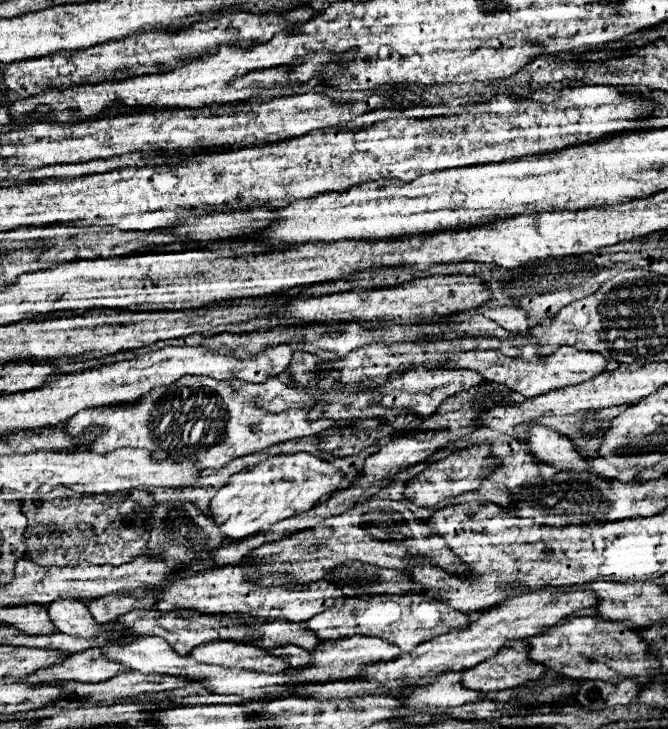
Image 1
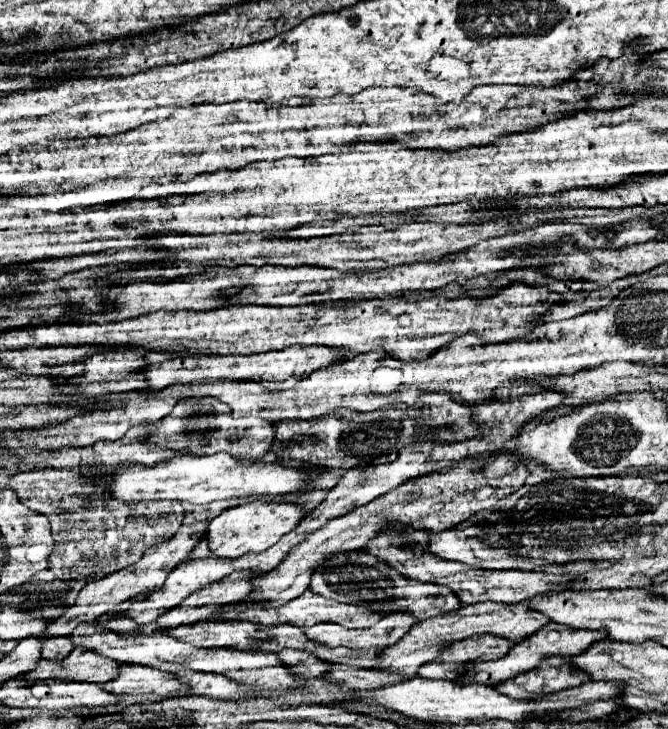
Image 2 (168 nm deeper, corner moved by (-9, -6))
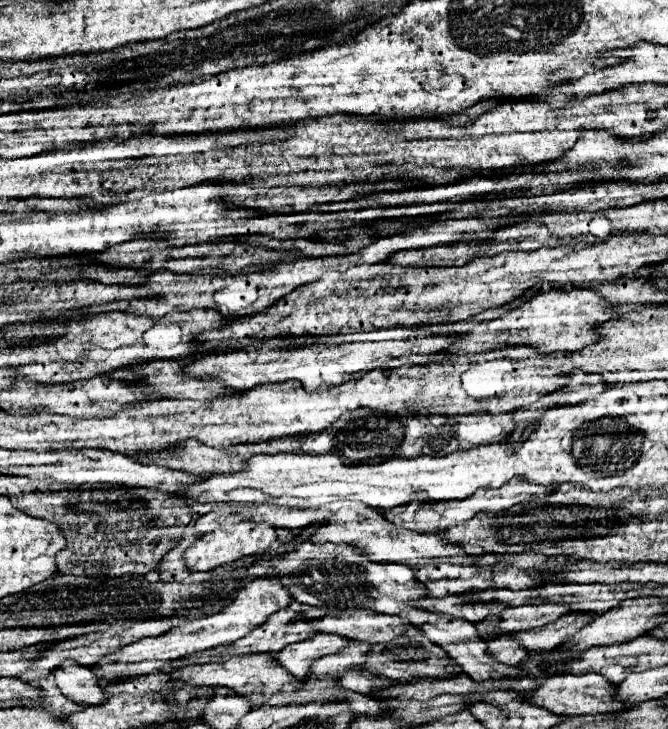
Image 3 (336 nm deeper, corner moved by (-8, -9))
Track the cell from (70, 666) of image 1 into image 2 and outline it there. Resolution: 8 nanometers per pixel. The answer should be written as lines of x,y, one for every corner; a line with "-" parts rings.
128,665
120,667
120,677
106,681
104,691
108,693
126,693
126,695
160,695
160,697
180,697
190,695
186,685
178,681
172,673
162,673
146,665

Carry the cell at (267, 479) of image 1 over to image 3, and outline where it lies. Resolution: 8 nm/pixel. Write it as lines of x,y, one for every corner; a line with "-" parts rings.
245,520
241,524
233,524
227,530
217,528
213,532
203,534
201,538
197,538
185,550
183,558
185,558
185,566
187,566
189,572
209,572
209,570
215,570
219,566
225,566
225,564
231,564
235,560
241,560
245,556
263,554
275,540
277,540
277,534
275,534
273,526
269,526
269,524
257,524
253,520

